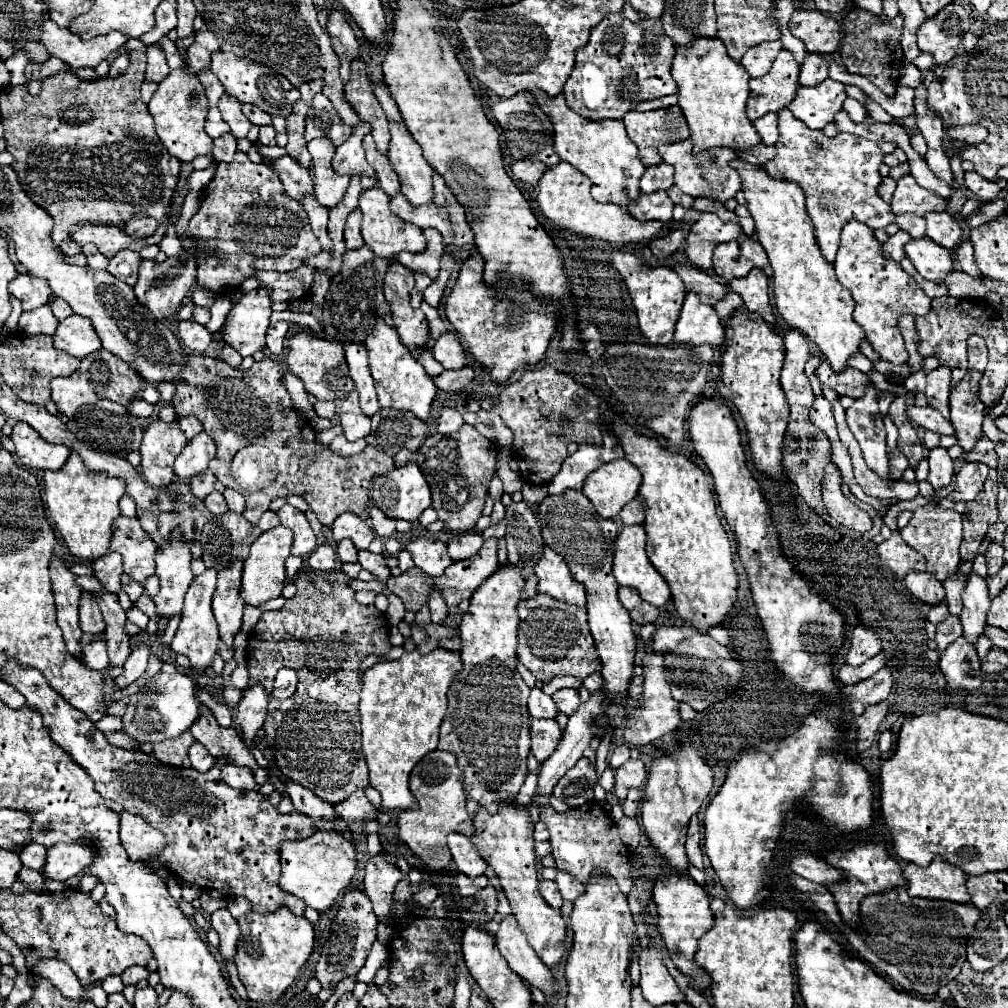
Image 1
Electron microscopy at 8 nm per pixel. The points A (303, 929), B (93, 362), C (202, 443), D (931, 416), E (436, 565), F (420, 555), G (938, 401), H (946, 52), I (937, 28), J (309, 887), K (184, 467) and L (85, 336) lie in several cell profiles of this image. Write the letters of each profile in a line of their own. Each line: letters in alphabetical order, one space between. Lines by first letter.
A
B
C K
D
E F
G
H I
J
L

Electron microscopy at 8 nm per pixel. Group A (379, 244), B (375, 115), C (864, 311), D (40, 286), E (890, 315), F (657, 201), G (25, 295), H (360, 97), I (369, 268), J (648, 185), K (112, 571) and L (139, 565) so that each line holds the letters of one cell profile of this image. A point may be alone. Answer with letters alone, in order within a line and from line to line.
A
B H
C E
D G
F
I
J
K
L

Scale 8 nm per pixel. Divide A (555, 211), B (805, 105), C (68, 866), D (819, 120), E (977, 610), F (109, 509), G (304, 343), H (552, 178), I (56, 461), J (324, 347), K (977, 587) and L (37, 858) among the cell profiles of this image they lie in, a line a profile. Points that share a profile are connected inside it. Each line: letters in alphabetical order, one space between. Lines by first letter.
A H
B D
C
E K
F
G J
I
L

